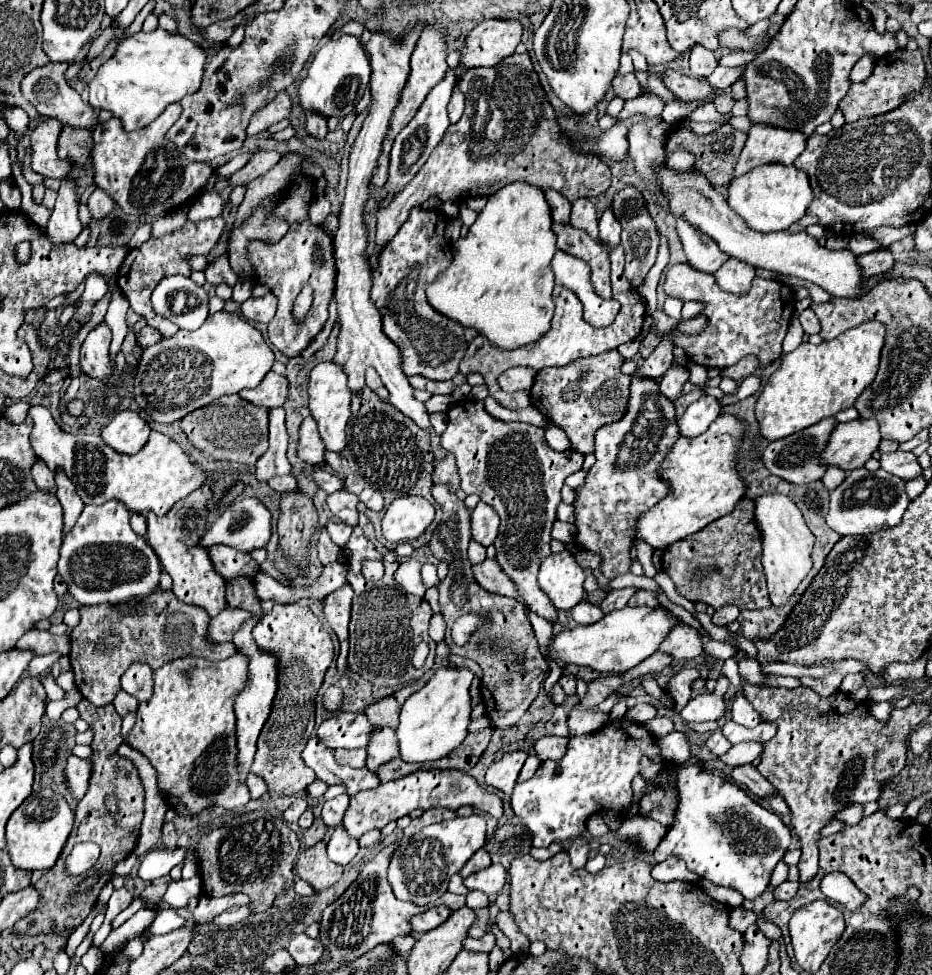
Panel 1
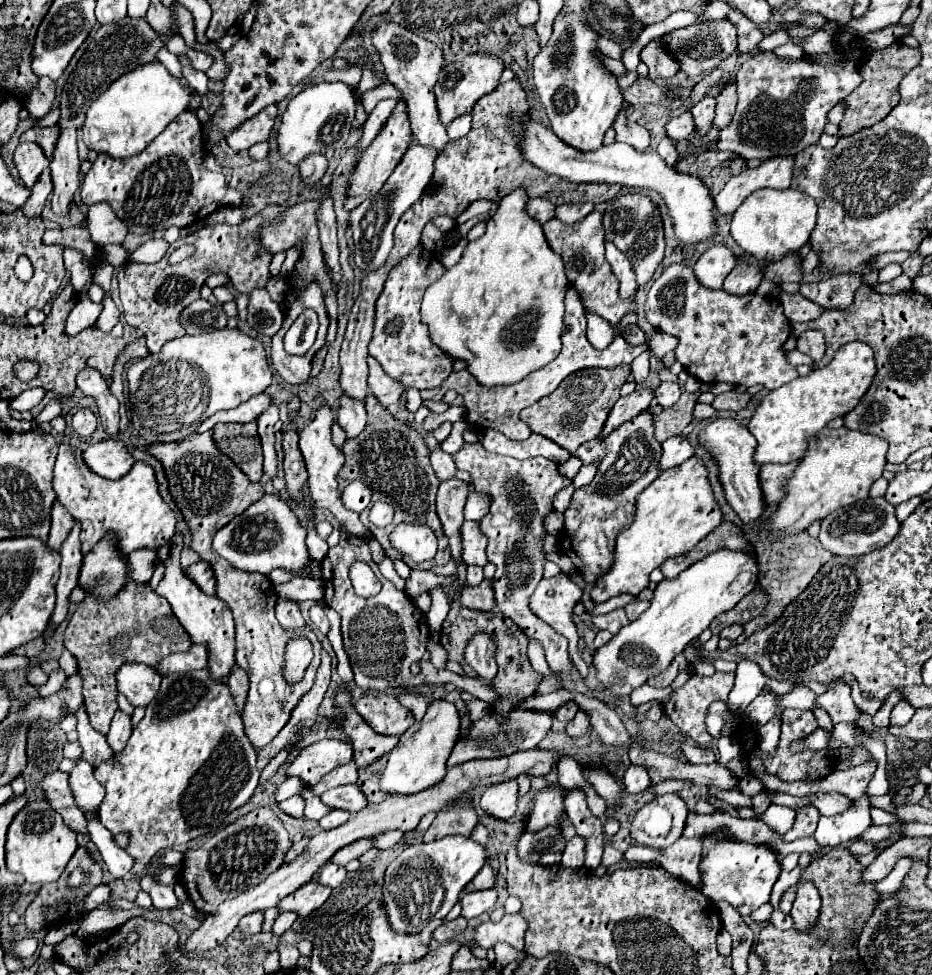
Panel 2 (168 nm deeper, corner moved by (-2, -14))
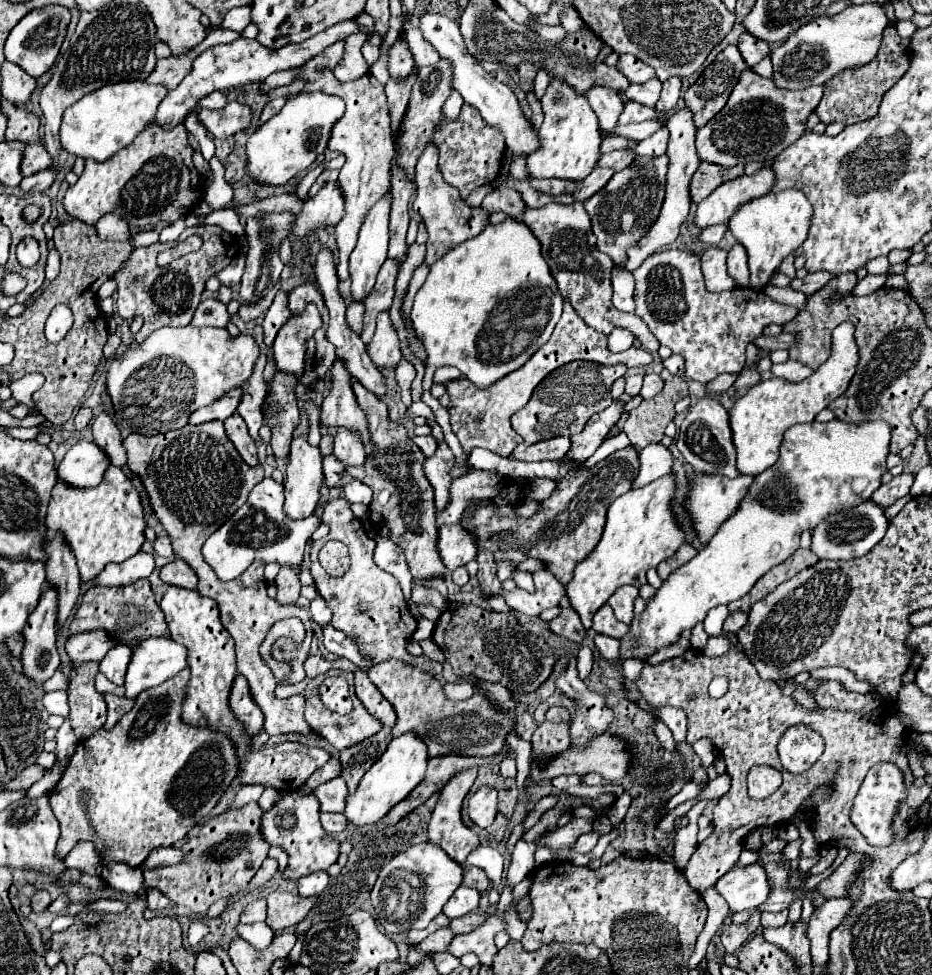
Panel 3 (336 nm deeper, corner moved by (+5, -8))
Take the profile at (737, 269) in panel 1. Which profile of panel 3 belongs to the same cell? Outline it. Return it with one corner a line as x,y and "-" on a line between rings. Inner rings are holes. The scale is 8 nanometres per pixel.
734,244
732,250
728,252
728,274
736,280
740,288
748,288
748,256
742,244

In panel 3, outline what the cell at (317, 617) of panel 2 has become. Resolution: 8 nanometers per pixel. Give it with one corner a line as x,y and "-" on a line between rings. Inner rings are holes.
326,626
324,628
324,646
332,654
342,656
342,658
348,658
350,662
354,662
364,672
368,672
374,666
372,658
362,656
360,650
358,650
358,646
356,646
356,642
350,636
346,636
344,632
338,632
332,626

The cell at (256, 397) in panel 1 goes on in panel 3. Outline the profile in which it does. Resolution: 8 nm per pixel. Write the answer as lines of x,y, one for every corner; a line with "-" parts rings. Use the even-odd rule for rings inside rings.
234,388
230,392
226,392
218,402
214,402
212,406
206,406
206,408
200,408
196,410
192,416
190,416
190,424
202,424
202,422
212,422
212,420
226,420
228,416
232,416
238,408
238,402
240,402
240,396
242,396
242,390

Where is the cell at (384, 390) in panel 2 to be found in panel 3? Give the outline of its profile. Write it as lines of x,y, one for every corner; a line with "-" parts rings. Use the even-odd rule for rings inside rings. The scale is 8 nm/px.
388,310
380,312
376,316
376,334
374,334
372,342
368,344
368,354
378,368
384,368
384,366
394,368
402,360
400,340
392,326

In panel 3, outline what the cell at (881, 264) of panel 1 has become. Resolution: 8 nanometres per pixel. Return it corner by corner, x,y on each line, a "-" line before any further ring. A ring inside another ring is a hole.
816,272
816,274
806,274
806,278
802,278
802,280
800,280
800,278
794,278
790,286
792,286
794,290
810,296
810,294
814,294
816,290
820,290
830,278
834,278
834,276
830,276
830,274
826,274
826,272

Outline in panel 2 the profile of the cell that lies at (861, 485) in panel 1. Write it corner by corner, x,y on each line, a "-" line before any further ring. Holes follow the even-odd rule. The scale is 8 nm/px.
885,496
879,498
865,498
853,504
853,508
837,508
821,522
821,534
819,542
825,550
839,556
863,556
877,548
883,548
889,544
901,528
901,522
897,520
895,506
887,502

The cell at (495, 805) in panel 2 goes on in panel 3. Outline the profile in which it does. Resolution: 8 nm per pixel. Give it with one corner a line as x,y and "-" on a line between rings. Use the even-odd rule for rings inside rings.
490,786
478,788
468,802
470,820
480,828
488,828
494,822
496,812
498,812
498,792

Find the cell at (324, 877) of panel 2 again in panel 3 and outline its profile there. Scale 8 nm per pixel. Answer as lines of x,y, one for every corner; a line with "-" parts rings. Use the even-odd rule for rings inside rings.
314,872
310,876
304,876
302,880
298,880
298,896
300,898
312,898
312,896
320,896
322,890
328,886
328,874
326,872

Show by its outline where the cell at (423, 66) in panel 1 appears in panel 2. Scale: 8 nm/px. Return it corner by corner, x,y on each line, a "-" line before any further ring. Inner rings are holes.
399,100
397,106
395,106
395,110
393,110
393,114
389,116
389,120
379,130
377,138
363,152
363,156
361,156
361,160
357,164
357,170
353,172
353,176
349,180
349,190
347,190
347,200
345,200
345,208
347,210
353,210
355,206
359,206
361,202
365,202
375,192
381,190
381,186
387,182
387,178
391,176
391,172
399,164
401,156
409,148
411,140
413,140
413,134
411,134
411,124
409,124
409,112
405,112
405,102

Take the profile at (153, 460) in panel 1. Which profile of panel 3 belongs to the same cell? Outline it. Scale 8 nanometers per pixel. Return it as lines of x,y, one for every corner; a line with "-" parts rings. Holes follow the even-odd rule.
116,466
106,470
106,478
96,488
70,488
58,482
52,490
48,514
46,514
46,542
50,542
56,532
62,532
64,542
72,548
80,580
92,582
110,562
124,562
134,556
144,544
144,512
140,506
140,496
134,484

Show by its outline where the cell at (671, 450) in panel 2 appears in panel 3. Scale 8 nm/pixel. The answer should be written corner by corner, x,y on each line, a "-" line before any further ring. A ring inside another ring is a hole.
650,444
640,452
640,470
632,488
642,488
656,478
662,478
672,468
672,454
662,444

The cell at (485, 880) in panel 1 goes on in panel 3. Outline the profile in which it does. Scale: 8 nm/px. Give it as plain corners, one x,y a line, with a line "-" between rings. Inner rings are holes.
460,886
452,894
452,898
446,902
446,906
444,906
442,912
452,920
452,918
458,918
458,916
464,916
468,912
478,910
478,902
480,902
480,892
478,890

